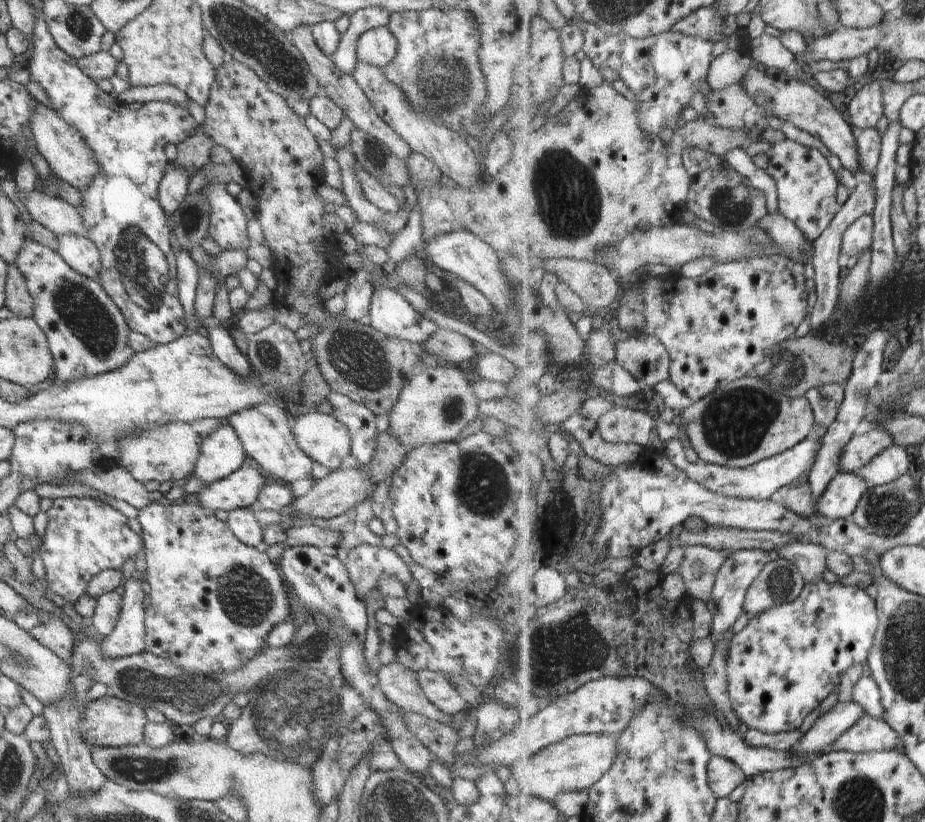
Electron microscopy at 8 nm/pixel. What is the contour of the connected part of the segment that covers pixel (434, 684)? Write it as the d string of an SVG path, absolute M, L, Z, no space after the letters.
M426 669L417 671L416 674L426 698L439 711L453 716L469 708L467 702L442 674Z

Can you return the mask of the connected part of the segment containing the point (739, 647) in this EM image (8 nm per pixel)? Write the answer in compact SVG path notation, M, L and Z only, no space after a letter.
M823 580L818 584L806 584L800 598L797 598L794 602L773 608L767 613L754 616L746 628L733 637L730 642L731 647L727 661L728 690L730 692L731 704L741 722L745 722L750 729L760 729L769 733L792 732L793 730L799 729L804 724L804 720L808 718L808 714L814 708L818 708L834 692L834 688L840 688L844 673L854 663L863 663L866 665L870 653L873 650L880 623L880 611L877 607L877 600L872 598L866 592L866 589L862 590L862 588L854 586L844 586L841 583L831 584Z

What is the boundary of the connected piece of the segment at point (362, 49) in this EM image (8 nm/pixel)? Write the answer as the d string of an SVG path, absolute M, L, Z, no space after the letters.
M386 27L370 29L358 39L357 59L383 68L394 60L397 48L395 36Z

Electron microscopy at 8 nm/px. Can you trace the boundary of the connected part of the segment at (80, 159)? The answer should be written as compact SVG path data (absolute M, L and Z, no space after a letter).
M39 104L35 109L29 123L37 152L45 158L58 178L65 180L83 193L89 187L92 179L100 173L101 165L85 138L72 125L69 125L56 110L49 109L43 104Z

